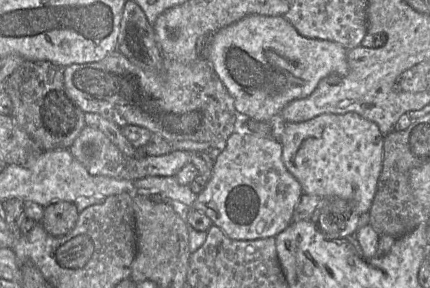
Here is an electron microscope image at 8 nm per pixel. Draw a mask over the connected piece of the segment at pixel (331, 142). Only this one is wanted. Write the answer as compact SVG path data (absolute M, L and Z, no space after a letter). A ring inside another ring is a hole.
M355 112L321 114L304 122L284 123L279 141L283 149L282 160L301 185L303 193L320 198L336 196L347 201L359 215L369 212L382 170L384 135L377 124Z

